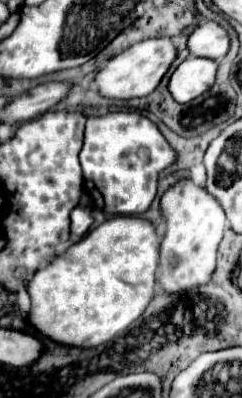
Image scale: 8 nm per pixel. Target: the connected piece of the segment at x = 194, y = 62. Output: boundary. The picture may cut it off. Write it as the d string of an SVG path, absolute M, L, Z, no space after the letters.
M188 57L170 77L170 93L178 103L188 103L206 93L216 81L218 63L202 57Z

